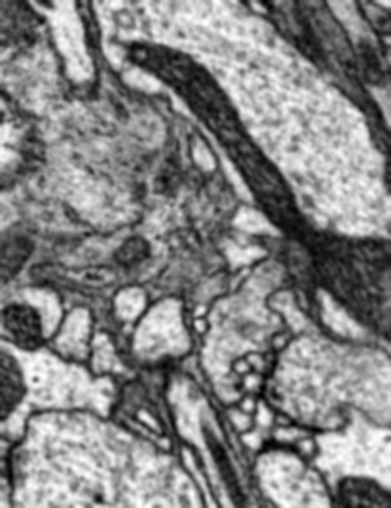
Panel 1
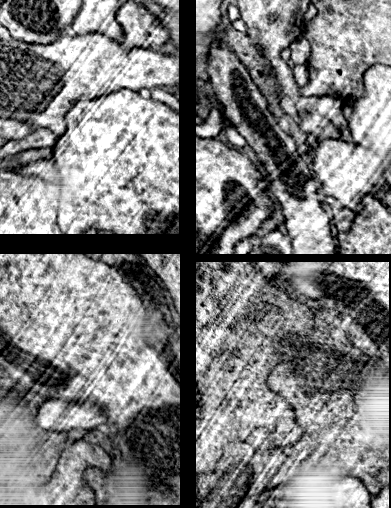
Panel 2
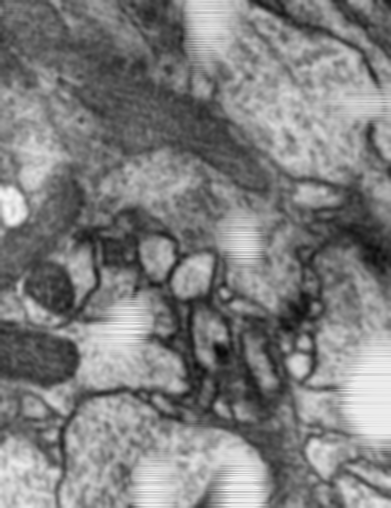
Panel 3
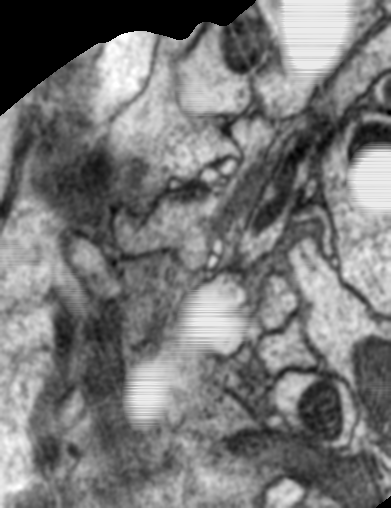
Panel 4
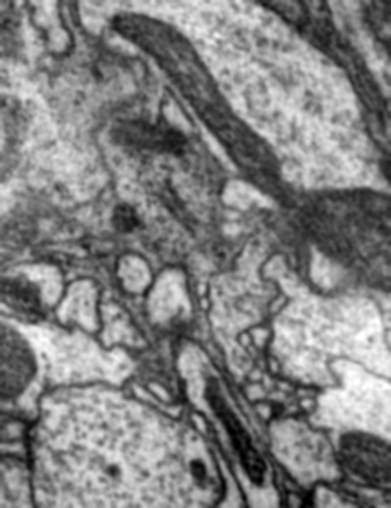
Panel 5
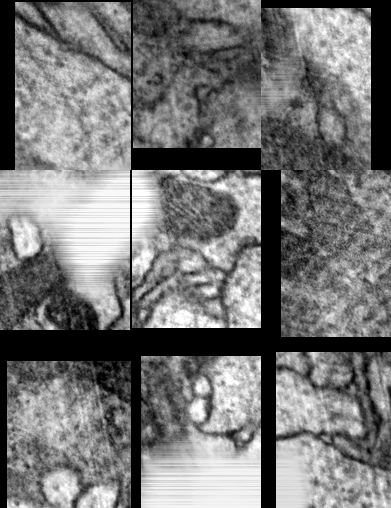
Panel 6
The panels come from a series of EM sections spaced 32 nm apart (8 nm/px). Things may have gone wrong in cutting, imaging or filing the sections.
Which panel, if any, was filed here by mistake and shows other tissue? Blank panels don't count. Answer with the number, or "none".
none

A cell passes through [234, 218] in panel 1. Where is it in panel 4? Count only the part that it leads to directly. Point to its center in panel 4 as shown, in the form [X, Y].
[100, 277]

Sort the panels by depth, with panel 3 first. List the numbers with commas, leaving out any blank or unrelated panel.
3, 6, 4, 2, 5, 1

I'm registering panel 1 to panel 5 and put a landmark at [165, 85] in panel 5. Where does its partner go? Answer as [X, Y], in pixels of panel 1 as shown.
[190, 119]

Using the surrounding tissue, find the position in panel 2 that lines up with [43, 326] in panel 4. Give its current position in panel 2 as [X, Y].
[42, 348]

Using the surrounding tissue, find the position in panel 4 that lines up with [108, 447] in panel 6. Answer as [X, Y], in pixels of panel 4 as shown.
[166, 328]

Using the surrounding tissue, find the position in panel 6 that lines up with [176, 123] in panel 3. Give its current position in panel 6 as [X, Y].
[306, 162]

